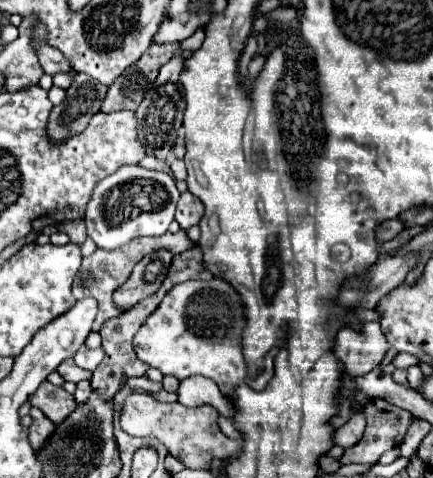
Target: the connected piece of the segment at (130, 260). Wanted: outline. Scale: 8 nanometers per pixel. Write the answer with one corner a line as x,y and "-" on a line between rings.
180,230
180,232
176,232
176,234
166,232
166,234
154,236
154,238
136,238
136,240
128,242
128,244
124,244
124,246
112,250
112,252
106,252
106,250
100,250
100,248
98,248
92,256
84,258
80,270
78,270
76,278
74,278
72,294
74,294
76,300
86,298
86,296
94,296
94,298
98,300
100,310
98,310
98,316
96,316
96,320
94,320
92,330
98,332
100,326
102,326
108,318
114,318
114,316
120,314
120,310
114,308
114,304
112,304
112,292
128,280
132,268
136,266
138,260
142,260
142,256
146,256
146,254
150,254
150,252
154,252
154,250
160,250
160,248
168,248
168,250
172,250
172,254
178,254
178,252
184,252
184,250
190,250
190,248
196,248
196,246
198,246
198,244
192,242
192,240
186,236
184,230

